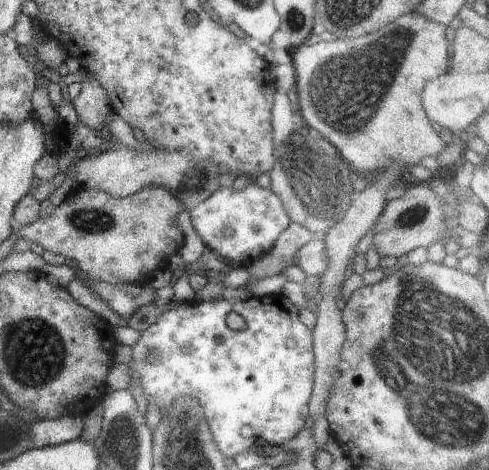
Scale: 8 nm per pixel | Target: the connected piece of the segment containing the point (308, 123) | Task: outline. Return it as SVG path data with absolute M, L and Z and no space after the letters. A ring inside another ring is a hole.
M412 12L399 16L392 24L384 26L384 30L362 38L330 40L293 49L299 102L295 116L299 123L334 144L340 157L351 166L354 176L371 178L393 163L406 169L407 173L407 168L420 164L422 158L438 156L444 152L445 143L426 116L421 94L428 81L450 71L450 42L445 36L445 28Z

